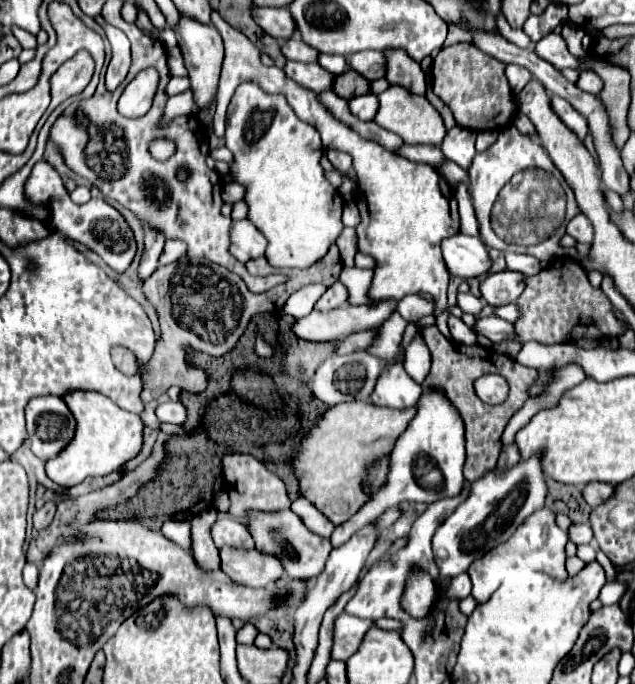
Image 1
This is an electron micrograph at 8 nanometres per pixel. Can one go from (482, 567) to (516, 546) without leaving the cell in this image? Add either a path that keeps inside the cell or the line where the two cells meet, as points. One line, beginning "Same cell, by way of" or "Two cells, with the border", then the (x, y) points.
Same cell, by way of (500, 560)

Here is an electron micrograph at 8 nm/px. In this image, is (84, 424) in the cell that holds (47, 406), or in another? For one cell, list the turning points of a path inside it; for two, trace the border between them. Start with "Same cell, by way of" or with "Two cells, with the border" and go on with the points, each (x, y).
Two cells, with the border (44, 463), (51, 458), (57, 457), (57, 454), (62, 452), (62, 449), (69, 444), (74, 436), (75, 419), (62, 397)

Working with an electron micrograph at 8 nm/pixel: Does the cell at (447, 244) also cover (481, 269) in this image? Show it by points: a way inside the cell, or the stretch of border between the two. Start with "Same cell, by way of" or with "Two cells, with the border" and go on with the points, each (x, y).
Same cell, by way of (464, 252)

